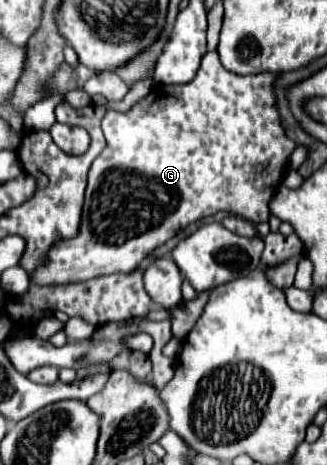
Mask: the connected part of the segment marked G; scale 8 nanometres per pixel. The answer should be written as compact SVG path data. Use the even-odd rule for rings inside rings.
M208 52L192 82L182 86L154 86L130 112L108 110L102 120L108 146L94 160L88 174L82 234L74 242L60 242L58 248L50 250L50 262L34 274L34 280L42 284L54 280L82 282L98 274L130 272L180 230L216 212L242 216L256 224L268 222L268 202L296 148L280 126L272 94L274 78L276 74L232 74L220 64L218 52Z

